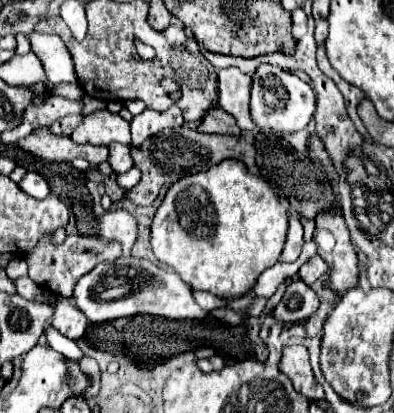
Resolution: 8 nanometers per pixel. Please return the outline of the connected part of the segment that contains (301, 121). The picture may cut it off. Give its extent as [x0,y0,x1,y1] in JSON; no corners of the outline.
[251,65,315,133]

